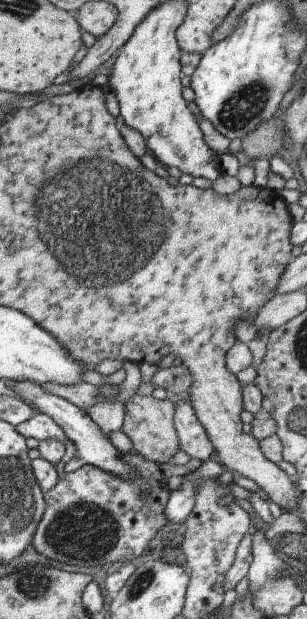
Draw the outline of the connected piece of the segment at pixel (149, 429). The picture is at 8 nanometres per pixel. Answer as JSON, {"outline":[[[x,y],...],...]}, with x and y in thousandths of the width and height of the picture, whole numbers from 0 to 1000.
{"outline":[[[436,638],[414,649],[410,670],[394,696],[404,696],[417,709],[430,712],[430,733],[456,737],[485,746],[524,751],[567,738],[583,721],[583,706],[567,687],[570,654],[554,646],[534,648],[498,645],[492,640]]]}

